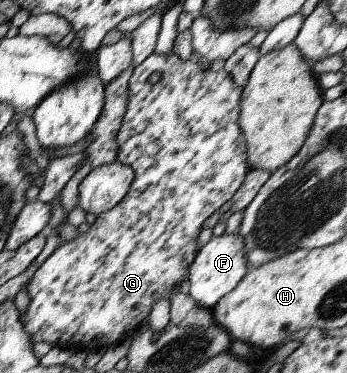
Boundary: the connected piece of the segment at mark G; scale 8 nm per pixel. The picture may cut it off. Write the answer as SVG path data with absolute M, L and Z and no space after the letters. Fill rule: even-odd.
M152 52L140 65L131 71L128 82L128 103L126 113L123 115L121 126L115 135L117 141L117 160L129 165L134 170L135 176L126 195L114 207L111 207L102 215L97 215L94 223L88 231L80 232L75 239L62 240L60 245L48 256L48 259L34 272L28 284L28 297L30 302L23 311L20 319L24 331L36 342L46 342L52 347L68 346L88 348L91 351L106 350L108 346L122 343L125 339L132 339L140 323L144 323L152 311L152 305L158 299L170 299L177 292L183 280L187 279L190 266L196 259L198 248L198 235L202 231L204 221L215 211L218 211L226 201L231 200L240 189L246 174L249 172L247 160L247 141L244 132L238 125L241 112L241 95L244 87L237 86L230 74L222 68L213 71L210 68L203 69L195 58L182 60L176 53L160 55ZM160 72L160 79L156 83L150 83L150 75Z

